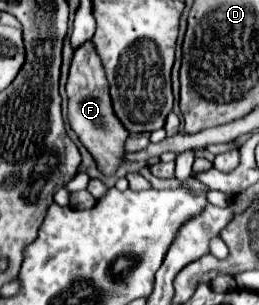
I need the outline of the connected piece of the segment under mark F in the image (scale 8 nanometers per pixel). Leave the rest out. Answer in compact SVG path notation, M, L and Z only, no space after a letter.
M91 40L83 42L73 54L69 80L67 80L67 98L69 98L67 118L73 132L79 136L83 146L95 158L101 174L113 176L125 160L125 140L129 138L129 132L127 128L123 128L121 120L115 116L109 88L107 88L107 76L103 72L103 62L99 60L99 54L95 52L95 46L91 44Z

